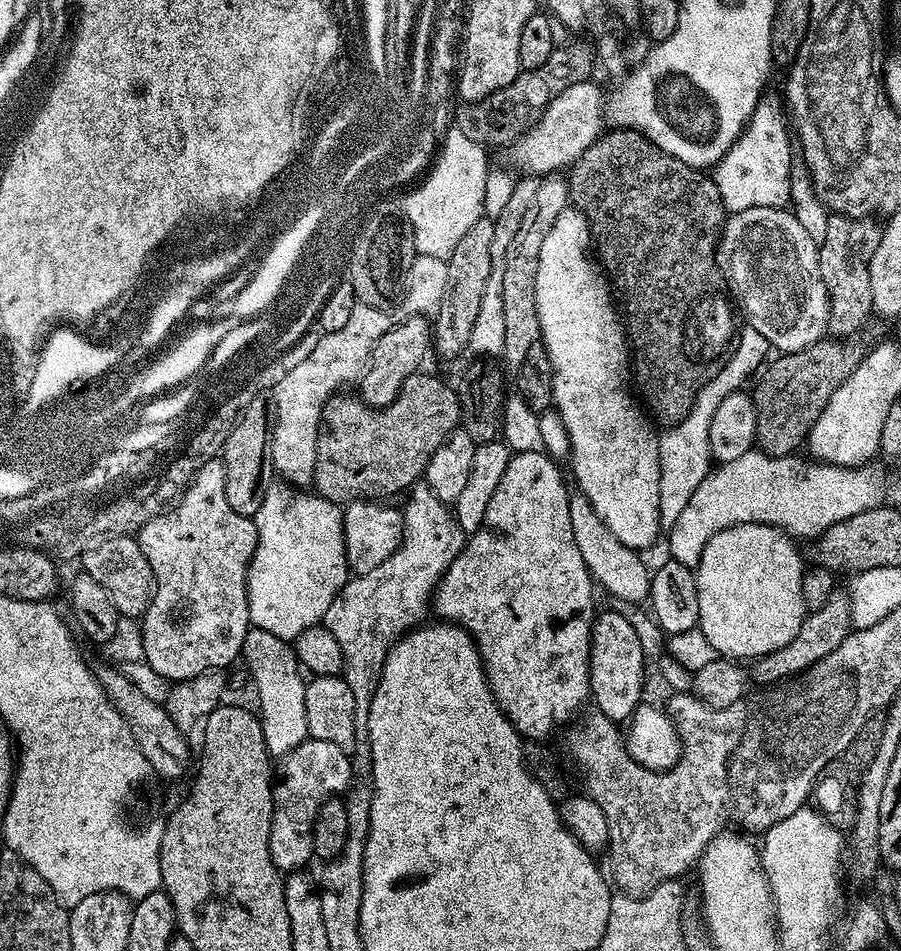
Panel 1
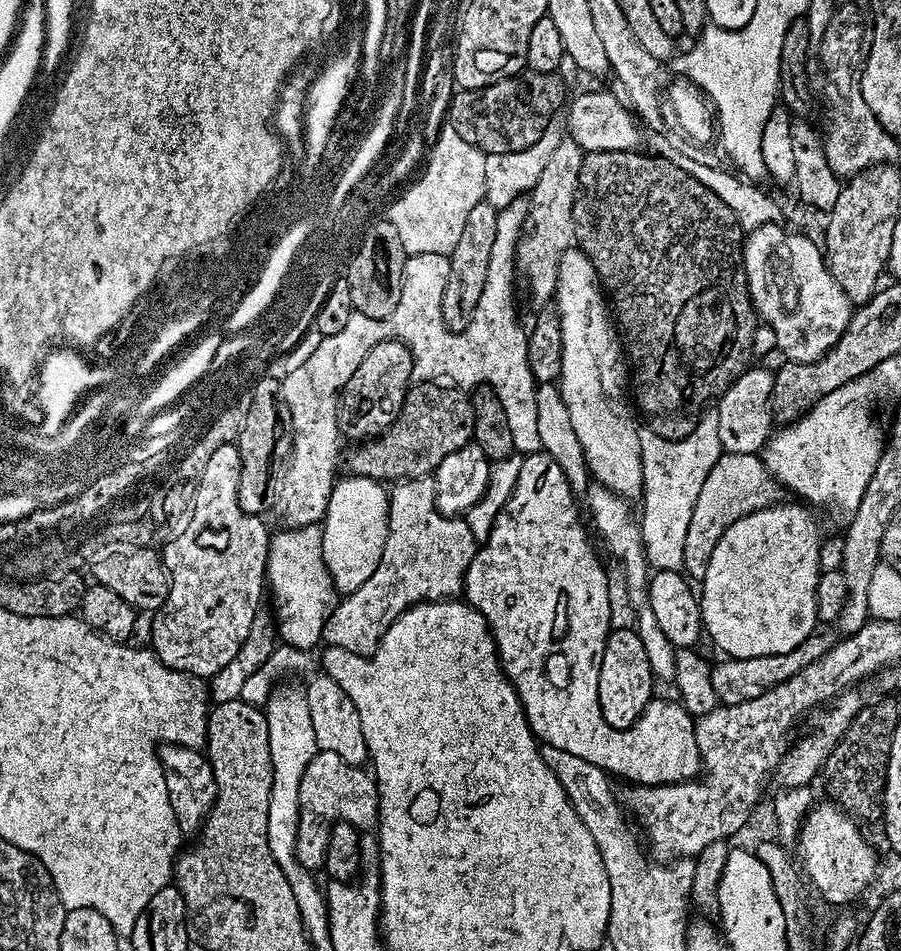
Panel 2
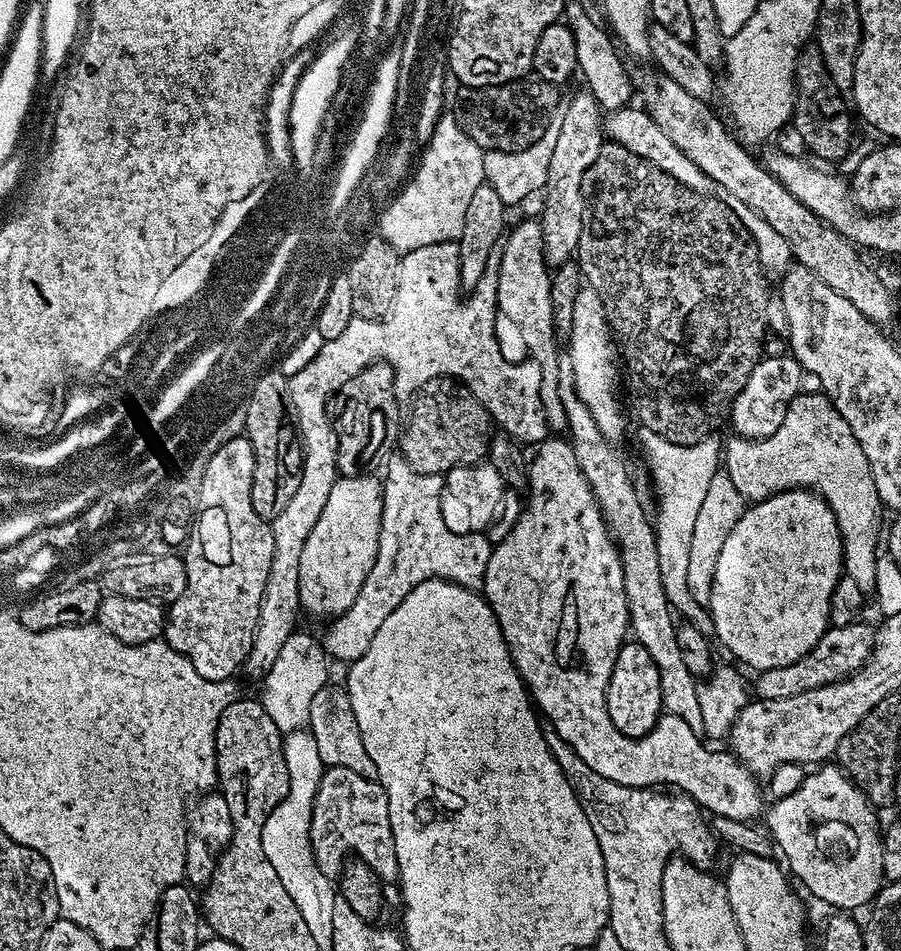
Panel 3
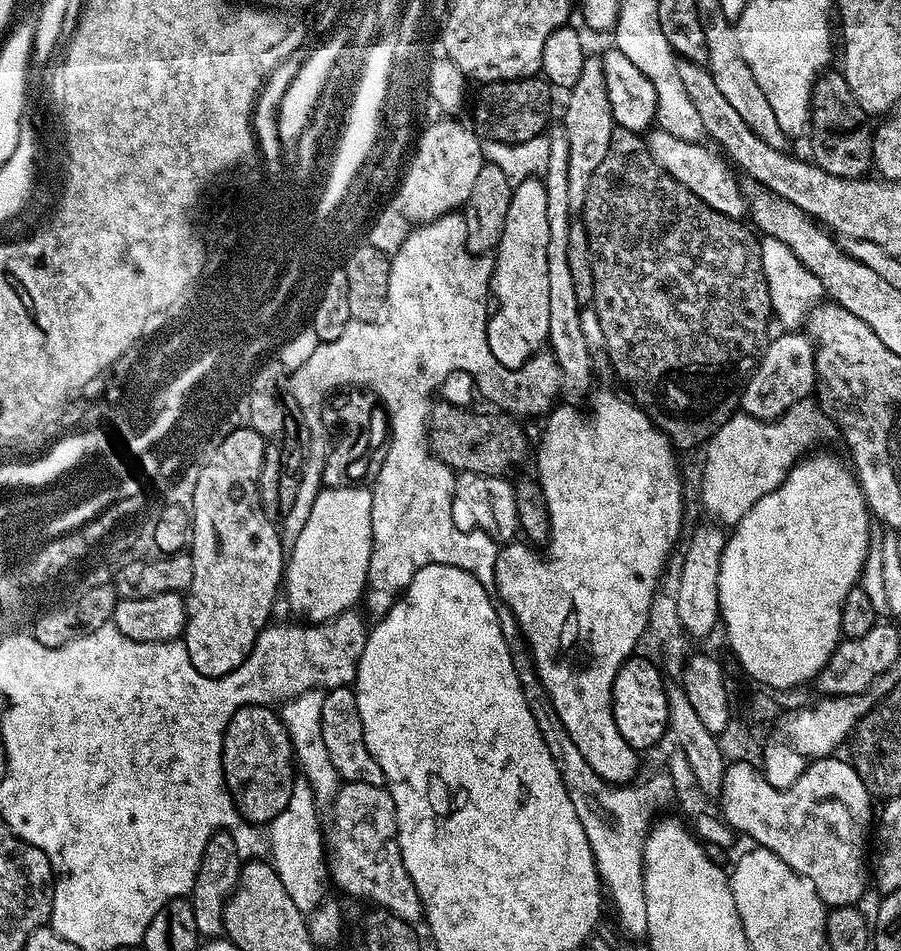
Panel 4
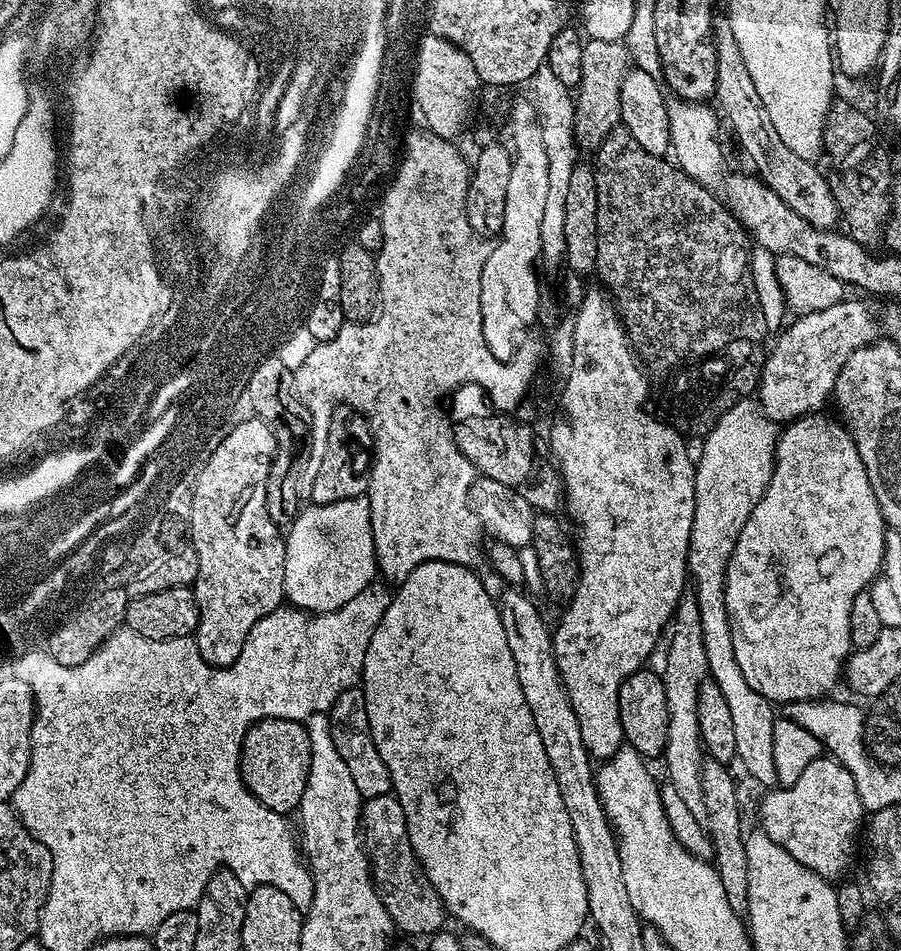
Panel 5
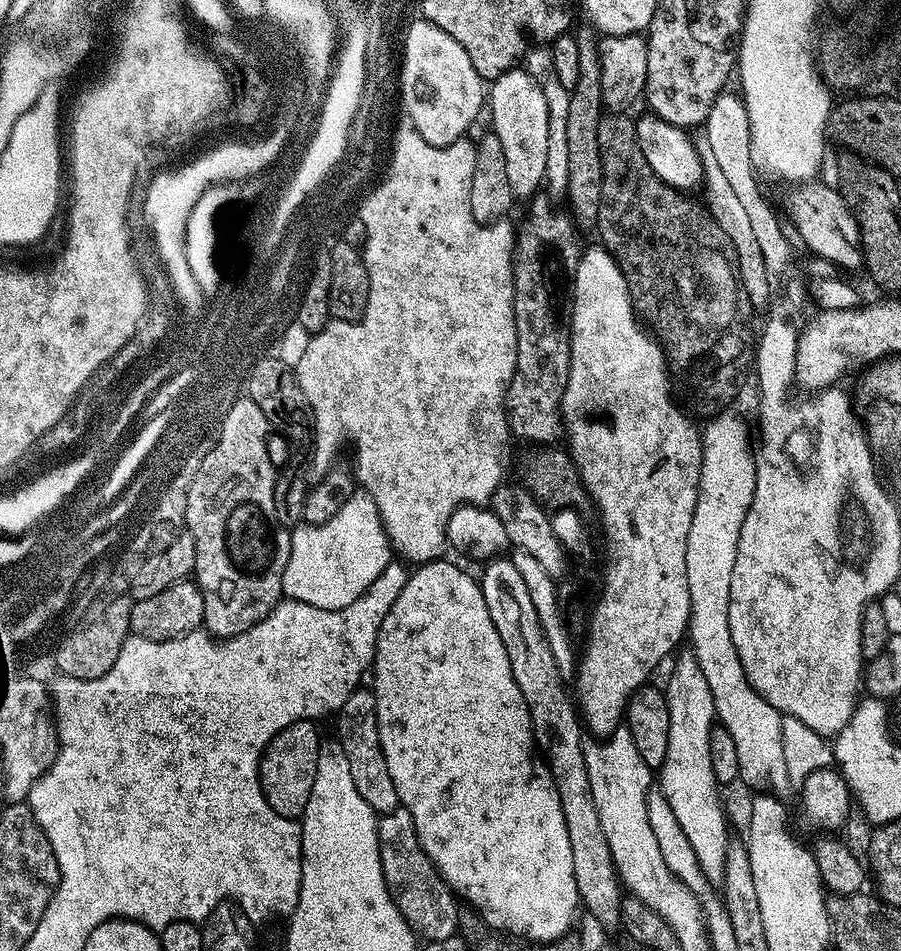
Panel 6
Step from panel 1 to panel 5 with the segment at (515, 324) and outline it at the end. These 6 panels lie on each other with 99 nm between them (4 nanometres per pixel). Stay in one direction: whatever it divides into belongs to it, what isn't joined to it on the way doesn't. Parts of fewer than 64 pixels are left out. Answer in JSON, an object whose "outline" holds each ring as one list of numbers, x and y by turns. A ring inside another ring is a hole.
{"outline":[[585,39,582,50,582,78,575,93,576,142,588,154,595,153,610,130,621,127,622,82,630,70,627,43]]}

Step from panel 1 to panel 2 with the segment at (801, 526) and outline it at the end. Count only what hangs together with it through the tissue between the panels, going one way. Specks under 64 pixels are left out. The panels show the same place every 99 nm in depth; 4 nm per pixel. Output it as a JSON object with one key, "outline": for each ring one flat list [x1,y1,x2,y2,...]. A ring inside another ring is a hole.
{"outline":[[733,452,721,454,718,462,714,462,714,470,710,470,706,482,702,482,698,502,694,502,694,514,686,530,683,571,693,581,703,581,704,565,707,564,718,538,722,538,722,534,726,534,726,530,734,526,738,518,777,503,781,499,780,492,782,493,782,486,774,477,769,476,759,455]]}

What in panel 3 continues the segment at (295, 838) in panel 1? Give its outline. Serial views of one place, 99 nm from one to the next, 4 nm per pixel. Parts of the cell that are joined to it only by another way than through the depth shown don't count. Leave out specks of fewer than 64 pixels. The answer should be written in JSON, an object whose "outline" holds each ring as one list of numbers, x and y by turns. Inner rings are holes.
{"outline":[[325,767,314,794,310,846,318,870,322,870,326,877,339,877,340,868,351,854,355,859,369,864,382,882,395,881,398,866,394,854,394,836,390,830,390,806,384,787,376,780,354,774,354,770]]}

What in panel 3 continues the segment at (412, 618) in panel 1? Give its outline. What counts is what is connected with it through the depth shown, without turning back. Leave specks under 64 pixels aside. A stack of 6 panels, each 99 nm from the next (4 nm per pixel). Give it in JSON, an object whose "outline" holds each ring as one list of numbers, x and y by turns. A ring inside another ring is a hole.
{"outline":[[403,458,395,459,389,462,388,473,382,476,382,522,374,566,370,566,370,574,366,574,354,606,335,617,322,635,324,651,333,661,351,662,362,658,374,634,378,634,378,626,422,582,449,580,473,590,484,586,493,541,488,541,484,534,463,536,450,531,440,513,443,475,422,474,414,471]]}

